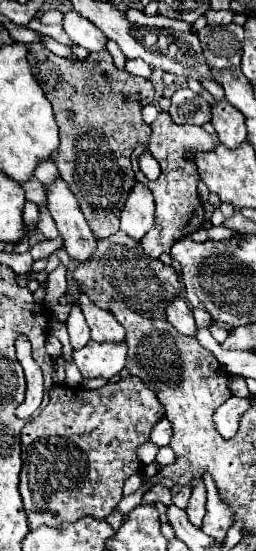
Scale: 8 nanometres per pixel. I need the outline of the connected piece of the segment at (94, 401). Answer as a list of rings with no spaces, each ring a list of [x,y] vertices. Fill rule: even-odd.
[[[126,376],[118,384],[106,384],[98,390],[52,386],[48,406],[20,432],[20,494],[30,528],[38,528],[42,524],[58,526],[62,522],[76,522],[84,516],[94,516],[98,520],[106,518],[122,500],[124,480],[144,468],[136,456],[136,448],[150,440],[150,430],[160,418],[164,418],[164,406],[136,376]]]

